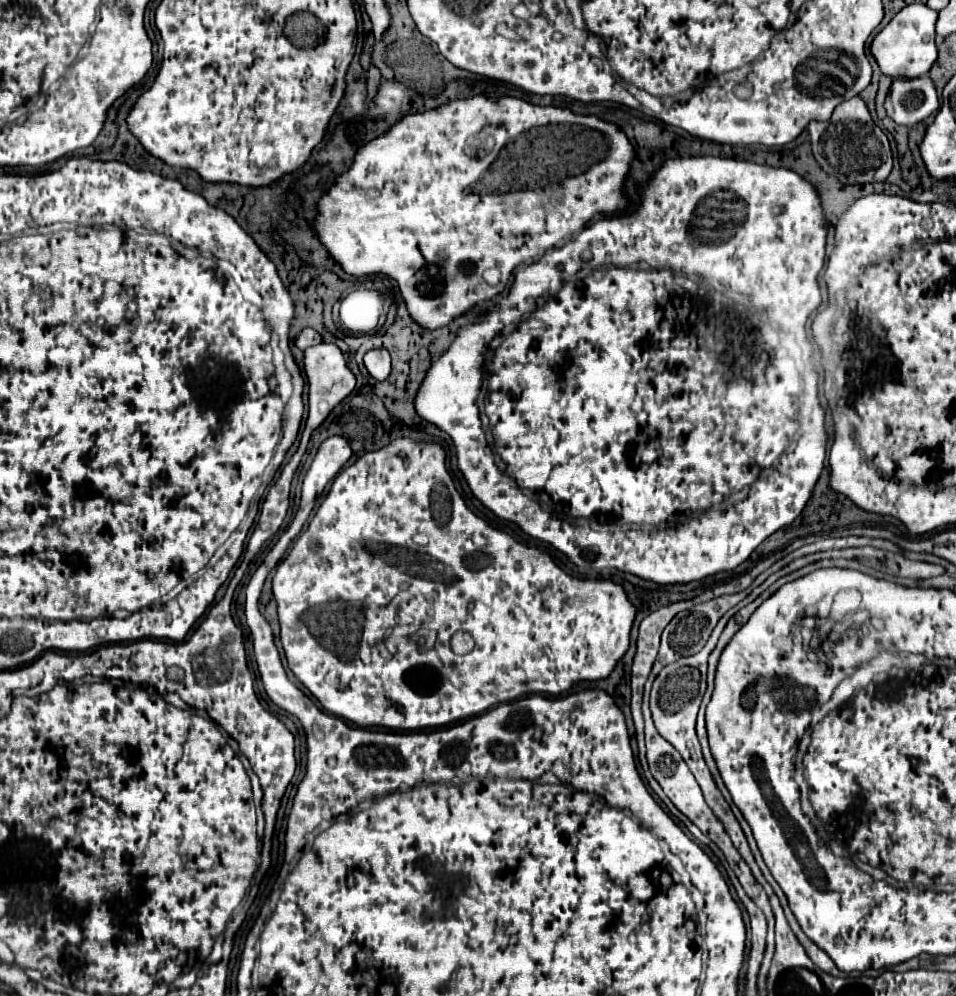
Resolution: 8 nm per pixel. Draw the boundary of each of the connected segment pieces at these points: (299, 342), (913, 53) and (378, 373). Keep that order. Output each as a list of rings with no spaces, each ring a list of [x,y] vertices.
[[[304,328],[304,330],[296,336],[296,340],[294,340],[294,344],[296,344],[300,350],[306,350],[308,346],[314,346],[314,344],[320,344],[320,342],[322,342],[320,334],[318,334],[316,330],[312,330],[312,328]]]
[[[910,4],[902,8],[890,22],[884,26],[872,40],[870,54],[878,62],[882,74],[886,76],[924,76],[930,72],[932,64],[938,58],[938,48],[934,42],[934,24],[938,12],[928,8],[926,4]]]
[[[384,348],[378,350],[370,350],[364,356],[364,366],[370,372],[372,378],[376,380],[386,380],[390,374],[390,354]]]

